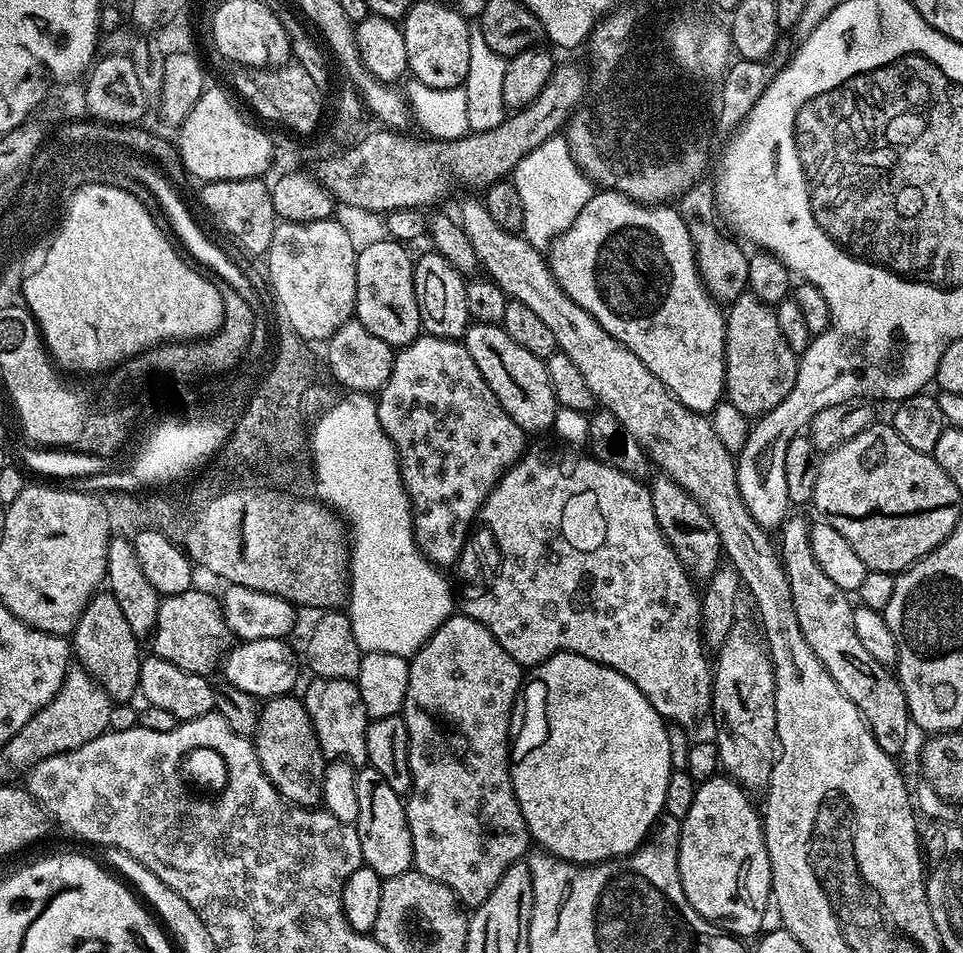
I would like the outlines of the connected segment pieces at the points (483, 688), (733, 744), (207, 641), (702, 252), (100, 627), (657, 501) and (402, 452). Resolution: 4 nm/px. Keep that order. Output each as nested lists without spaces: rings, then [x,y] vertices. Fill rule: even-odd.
[[[453,614],[449,616],[445,624],[438,626],[438,630],[434,630],[431,638],[416,651],[415,656],[411,657],[408,665],[408,685],[406,686],[406,698],[404,699],[402,715],[408,731],[410,770],[412,771],[412,791],[406,797],[410,838],[414,846],[412,863],[415,871],[421,872],[426,878],[434,878],[445,884],[456,895],[461,905],[472,910],[476,909],[482,902],[486,902],[486,898],[490,898],[494,886],[498,886],[498,882],[502,882],[502,874],[506,874],[506,870],[510,870],[512,864],[525,859],[530,848],[526,818],[522,818],[522,810],[518,806],[518,798],[514,794],[514,786],[512,785],[510,728],[508,732],[508,723],[512,720],[512,707],[515,704],[517,707],[518,697],[522,692],[520,672],[522,672],[522,666],[518,662],[514,662],[514,658],[510,658],[510,654],[506,654],[506,650],[502,650],[502,646],[498,646],[494,634],[490,634],[490,630],[486,630],[486,626],[482,626],[476,620],[472,620],[469,616],[463,614]],[[434,716],[448,722],[446,726],[450,726],[450,728],[430,726],[430,718],[434,718]]]
[[[733,630],[722,642],[722,646],[715,653],[714,671],[712,674],[712,707],[710,709],[710,720],[716,723],[716,736],[714,743],[720,755],[721,769],[731,779],[735,780],[741,788],[767,789],[772,782],[772,771],[776,765],[776,757],[780,747],[778,730],[776,729],[776,673],[772,661],[768,659],[767,651],[760,648],[740,630]]]
[[[189,590],[183,594],[165,596],[161,599],[156,631],[151,637],[151,651],[174,666],[182,666],[187,672],[208,676],[217,671],[218,665],[228,655],[234,644],[234,637],[224,621],[224,610],[219,599],[208,592]]]
[[[706,180],[697,181],[683,193],[676,204],[679,216],[690,234],[695,250],[696,268],[700,280],[710,296],[715,301],[731,302],[741,293],[747,291],[749,278],[749,262],[747,251],[743,251],[732,239],[726,236],[717,226],[718,213],[716,210],[715,185]]]
[[[107,590],[97,591],[84,607],[76,628],[70,633],[70,648],[79,667],[88,672],[97,686],[114,702],[128,702],[140,686],[141,641],[130,630],[118,602]]]
[[[669,478],[661,479],[651,481],[650,484],[652,501],[654,502],[654,518],[685,572],[693,581],[707,582],[722,564],[720,535],[715,530],[713,522],[707,517],[706,512],[702,510],[702,506],[690,493],[687,493]]]
[[[427,334],[417,336],[413,344],[408,344],[405,348],[396,352],[396,361],[392,367],[390,378],[378,393],[376,409],[378,410],[378,418],[382,422],[382,430],[392,439],[392,445],[396,447],[396,455],[400,458],[400,477],[404,483],[404,492],[408,496],[408,501],[412,503],[412,537],[416,539],[416,545],[420,547],[420,553],[431,564],[437,566],[455,565],[460,559],[464,542],[468,539],[470,529],[479,517],[480,508],[486,502],[486,498],[494,490],[496,483],[504,477],[504,473],[514,467],[516,461],[524,455],[526,433],[516,425],[514,418],[510,418],[510,414],[506,414],[506,410],[502,410],[498,398],[494,398],[494,390],[490,390],[490,386],[486,386],[486,378],[482,378],[482,370],[478,370],[478,366],[474,366],[474,358],[470,358],[470,354],[464,349],[463,343],[460,340],[443,340]]]

